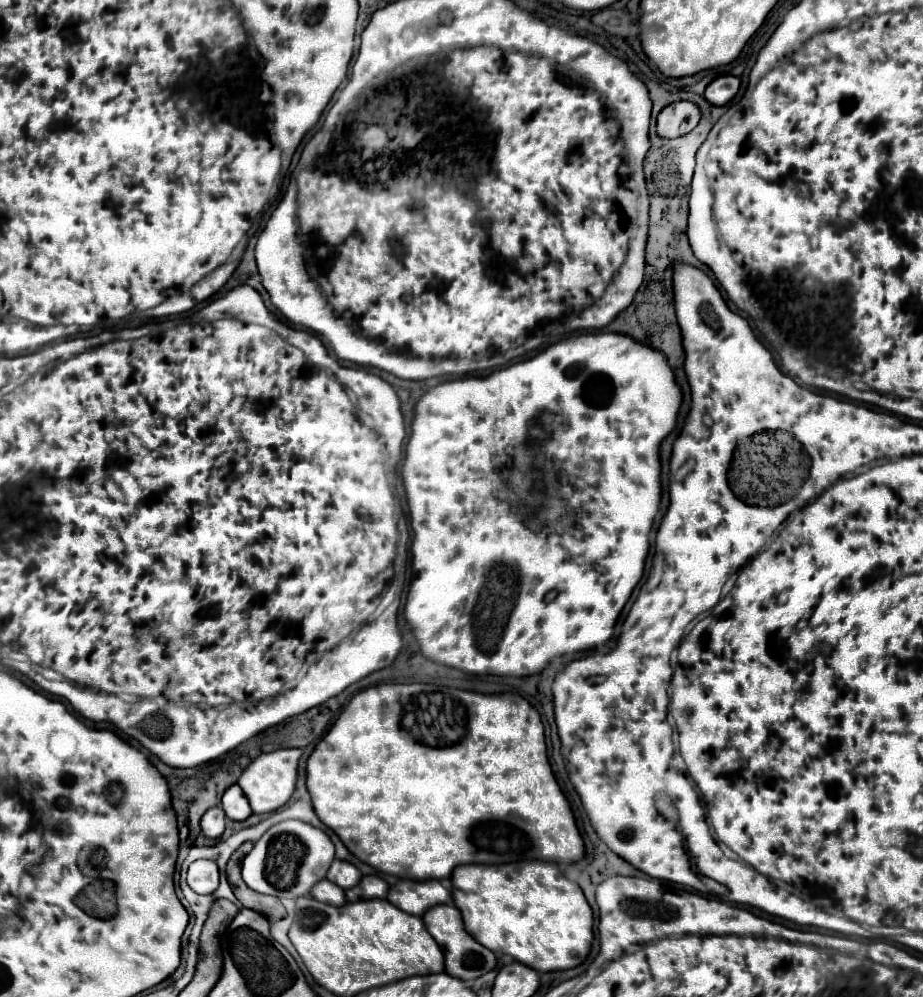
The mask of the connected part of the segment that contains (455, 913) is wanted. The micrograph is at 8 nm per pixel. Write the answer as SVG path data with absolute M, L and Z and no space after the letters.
M435 905L424 914L423 921L428 932L435 937L435 941L443 949L445 973L449 973L453 977L459 977L463 981L469 981L469 979L477 979L477 977L489 973L495 967L495 955L487 947L479 945L465 931L461 913L459 913L459 909L455 905Z

